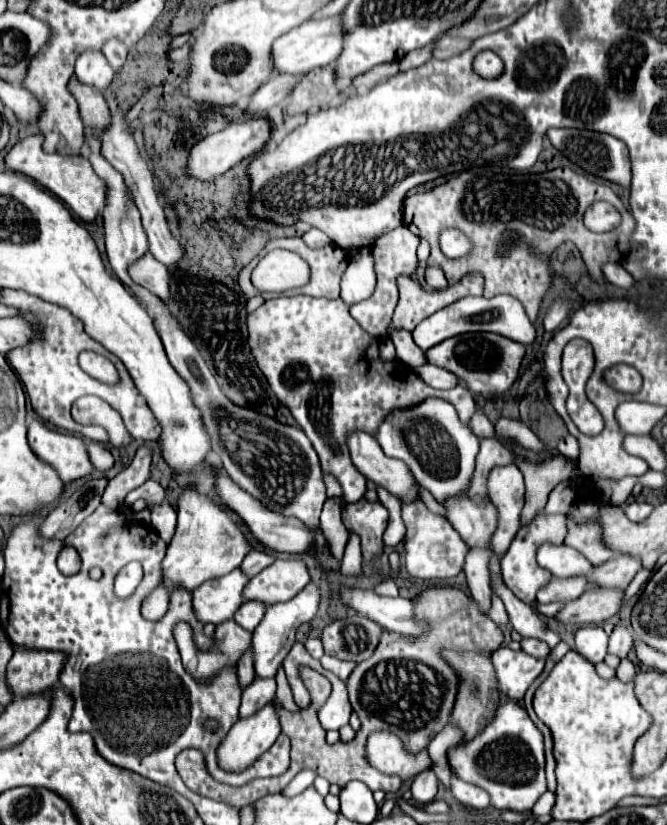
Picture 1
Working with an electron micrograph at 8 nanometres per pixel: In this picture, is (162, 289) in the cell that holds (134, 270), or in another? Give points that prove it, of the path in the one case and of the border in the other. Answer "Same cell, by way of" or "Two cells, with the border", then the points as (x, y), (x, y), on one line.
Same cell, by way of (152, 273)

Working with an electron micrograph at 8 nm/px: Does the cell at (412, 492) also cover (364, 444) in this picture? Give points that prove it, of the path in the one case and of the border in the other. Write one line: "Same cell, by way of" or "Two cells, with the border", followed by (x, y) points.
Same cell, by way of (392, 476)

